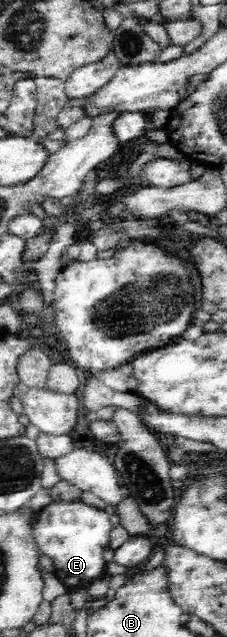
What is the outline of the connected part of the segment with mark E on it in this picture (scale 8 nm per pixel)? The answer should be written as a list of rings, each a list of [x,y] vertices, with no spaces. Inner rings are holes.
[[[82,500],[75,501],[52,501],[36,515],[33,525],[33,536],[41,552],[53,561],[55,576],[69,587],[88,587],[106,573],[107,561],[104,560],[104,553],[109,549],[110,534],[113,530],[113,523],[109,520],[109,513],[97,507],[91,507]]]

